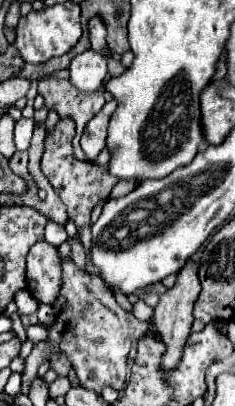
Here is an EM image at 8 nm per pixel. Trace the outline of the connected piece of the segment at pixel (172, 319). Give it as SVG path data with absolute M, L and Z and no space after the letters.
M188 260L184 264L184 268L178 272L176 284L160 296L160 300L158 300L156 308L154 308L154 326L158 328L158 340L162 340L166 344L166 354L162 356L162 368L164 370L176 366L178 360L180 360L182 348L186 344L186 338L190 336L190 326L194 322L192 310L194 310L194 302L196 302L198 294L200 294L198 264L194 260Z

